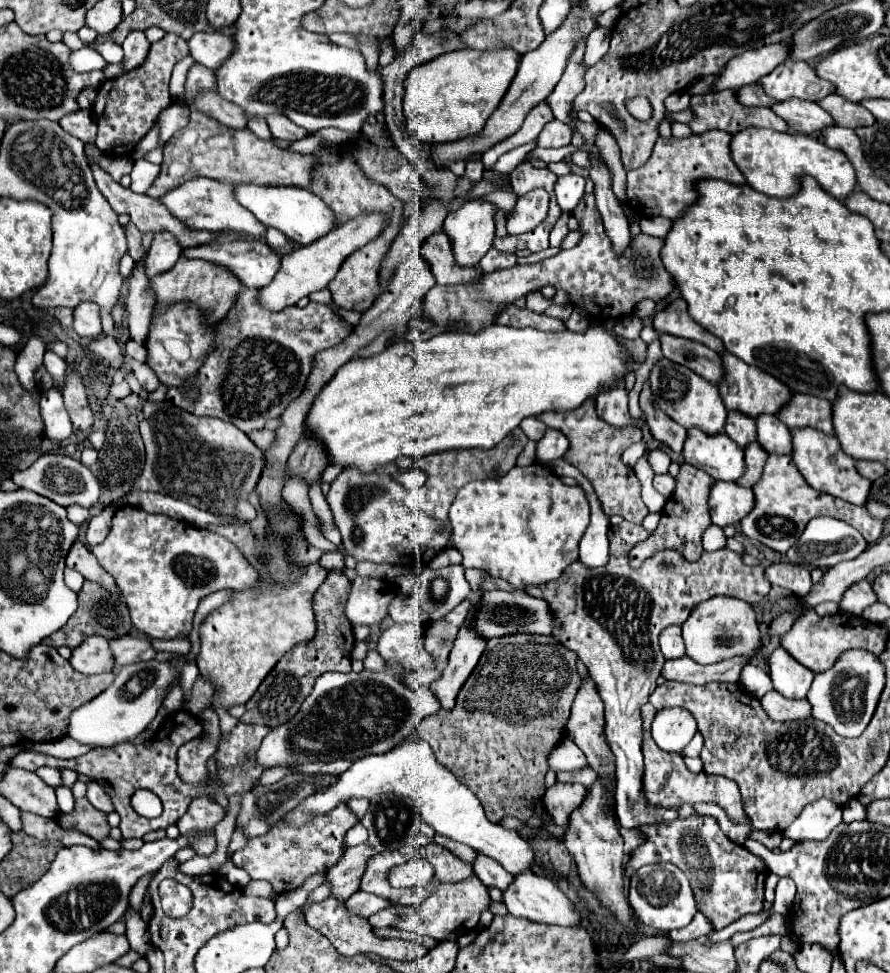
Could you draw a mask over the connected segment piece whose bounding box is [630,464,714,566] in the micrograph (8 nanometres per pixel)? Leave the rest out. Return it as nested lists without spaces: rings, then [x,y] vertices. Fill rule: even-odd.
[[[682,464],[680,474],[676,478],[676,490],[674,494],[668,498],[664,510],[662,510],[662,518],[660,518],[660,526],[652,532],[650,538],[646,538],[644,542],[638,542],[638,546],[634,546],[634,550],[630,552],[630,562],[632,566],[640,566],[640,562],[648,556],[652,556],[656,550],[662,548],[676,548],[680,550],[686,560],[698,560],[702,550],[702,532],[710,526],[710,512],[708,512],[708,490],[712,486],[712,478],[690,466],[690,464]]]

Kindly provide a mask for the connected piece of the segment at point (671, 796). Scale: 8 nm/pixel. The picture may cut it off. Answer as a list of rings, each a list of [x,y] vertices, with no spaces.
[[[650,704],[642,706],[642,722],[644,722],[644,742],[642,742],[642,754],[644,754],[644,776],[642,776],[642,792],[650,806],[662,806],[662,808],[680,808],[682,804],[698,804],[698,802],[710,802],[728,814],[728,818],[734,824],[750,824],[750,818],[746,816],[742,808],[742,798],[738,784],[732,782],[726,776],[714,776],[714,774],[694,774],[686,768],[684,756],[676,752],[664,752],[658,746],[654,746],[654,740],[650,736],[650,722],[656,714],[656,708]]]

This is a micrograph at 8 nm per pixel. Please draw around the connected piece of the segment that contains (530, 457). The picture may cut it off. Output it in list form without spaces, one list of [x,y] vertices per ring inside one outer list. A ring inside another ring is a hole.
[[[528,442],[526,446],[524,446],[524,450],[522,450],[522,454],[518,456],[518,464],[522,466],[522,464],[532,464],[536,460],[536,442]]]

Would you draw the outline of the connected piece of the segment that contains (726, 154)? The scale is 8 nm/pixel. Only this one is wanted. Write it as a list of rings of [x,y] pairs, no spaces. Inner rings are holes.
[[[708,130],[704,134],[692,134],[688,138],[658,138],[648,158],[646,166],[628,172],[628,186],[626,186],[626,200],[628,206],[638,216],[664,216],[664,218],[678,218],[688,204],[696,200],[696,192],[692,190],[696,180],[704,178],[718,178],[732,184],[744,184],[742,172],[734,166],[730,158],[730,134],[724,130]]]

